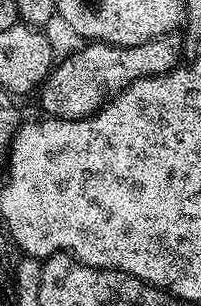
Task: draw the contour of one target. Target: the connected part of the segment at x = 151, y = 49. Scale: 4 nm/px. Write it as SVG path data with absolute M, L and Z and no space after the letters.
M176 35L160 36L139 46L114 48L112 44L89 42L78 52L73 52L65 61L58 63L49 73L39 89L41 108L44 115L58 120L82 120L96 114L100 108L118 96L123 89L136 80L146 80L148 76L161 76L178 67L181 44Z

